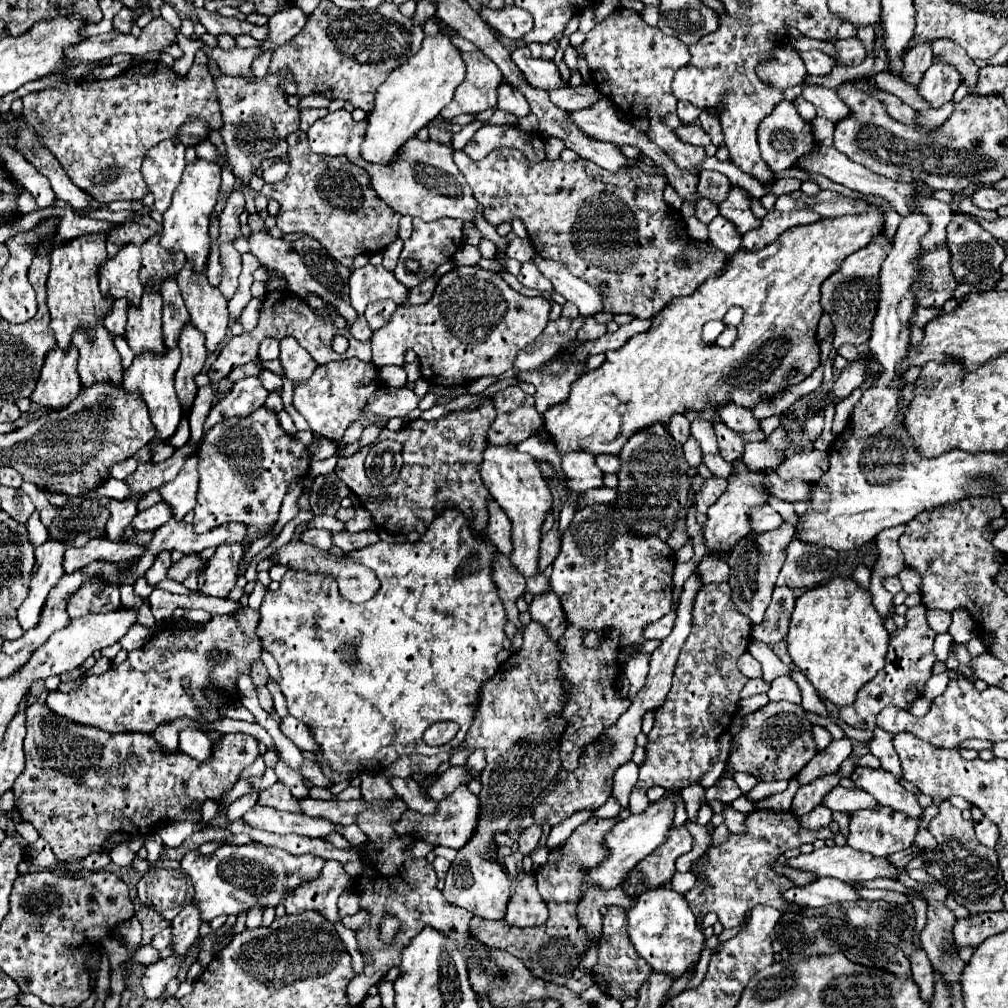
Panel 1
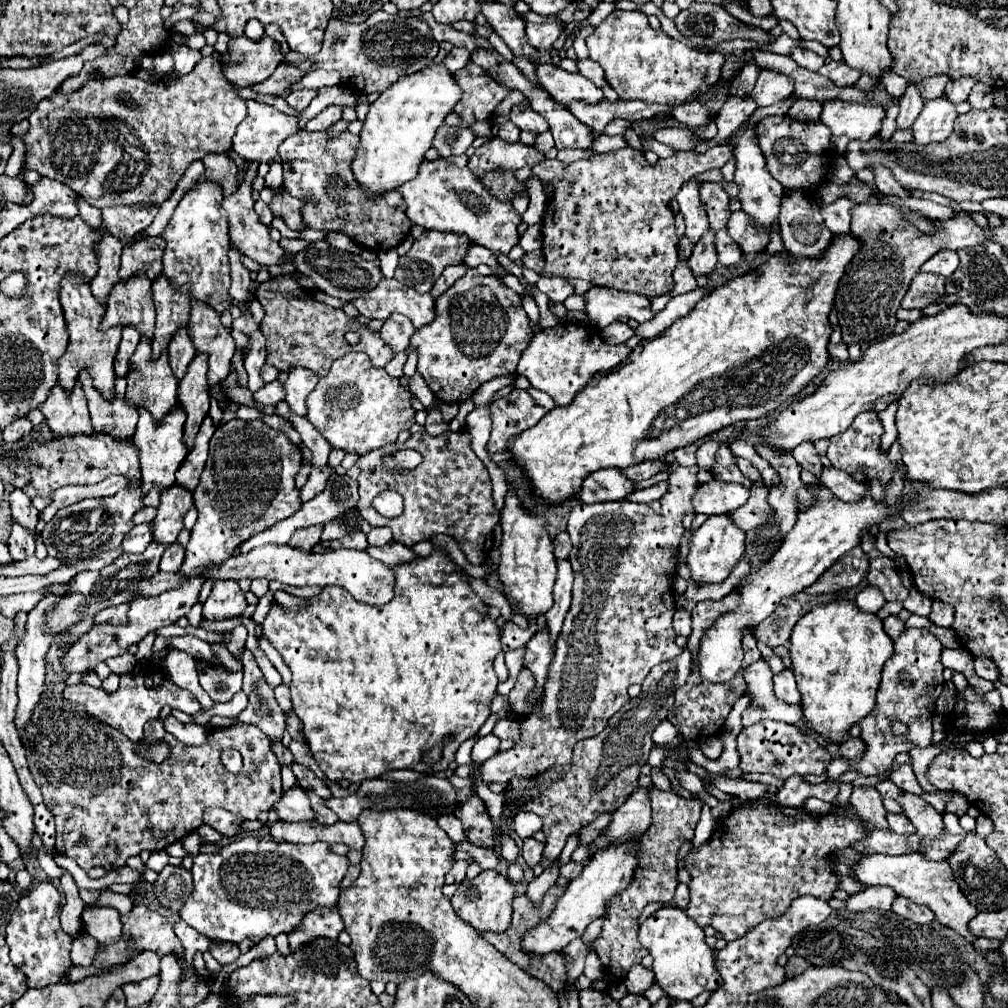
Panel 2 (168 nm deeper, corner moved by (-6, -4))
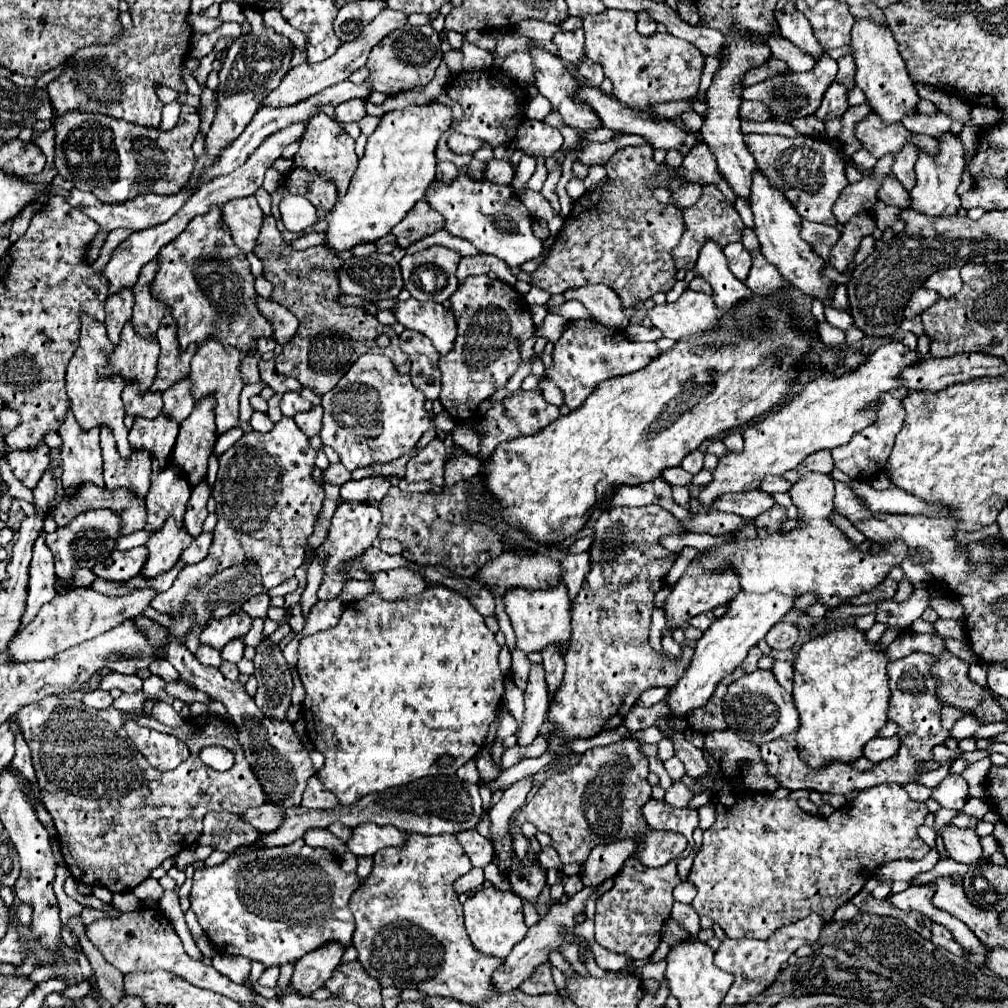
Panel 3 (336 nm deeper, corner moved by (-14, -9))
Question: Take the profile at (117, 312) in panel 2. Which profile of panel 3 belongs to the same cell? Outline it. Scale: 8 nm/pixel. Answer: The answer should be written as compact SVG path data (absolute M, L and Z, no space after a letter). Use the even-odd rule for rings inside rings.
M127 321L115 351L109 355L107 369L103 371L105 375L119 373L123 379L137 379L141 383L141 391L147 391L157 373L159 349L157 339L135 335L133 323Z

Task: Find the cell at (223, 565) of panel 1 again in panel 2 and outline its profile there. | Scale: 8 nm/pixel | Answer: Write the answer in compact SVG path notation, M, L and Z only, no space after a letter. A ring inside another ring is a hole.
M217 580L213 590L203 604L203 618L205 620L227 620L227 618L241 618L247 608L247 600L237 584L237 580Z

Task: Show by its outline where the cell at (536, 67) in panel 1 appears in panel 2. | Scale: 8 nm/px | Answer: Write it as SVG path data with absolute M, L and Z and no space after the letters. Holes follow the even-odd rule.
M537 64L535 68L541 86L565 106L573 100L581 100L587 104L597 104L605 100L601 88L597 88L591 80L583 78L581 74L569 74L553 64Z

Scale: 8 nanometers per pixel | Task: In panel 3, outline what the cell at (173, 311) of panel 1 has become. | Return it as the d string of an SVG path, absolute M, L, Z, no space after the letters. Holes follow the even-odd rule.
M183 377L175 381L167 391L163 391L163 403L167 415L175 415L175 419L179 419L181 423L191 413L191 407L195 403L191 395L191 379Z

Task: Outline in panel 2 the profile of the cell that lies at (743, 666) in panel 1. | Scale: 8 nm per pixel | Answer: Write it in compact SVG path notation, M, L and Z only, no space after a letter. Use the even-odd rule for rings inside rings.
M757 660L751 666L745 668L743 672L747 690L745 694L751 696L751 704L743 712L743 726L753 726L759 720L779 720L779 722L789 722L789 724L799 724L803 722L803 714L799 706L791 706L773 694L773 672L771 668L763 662Z

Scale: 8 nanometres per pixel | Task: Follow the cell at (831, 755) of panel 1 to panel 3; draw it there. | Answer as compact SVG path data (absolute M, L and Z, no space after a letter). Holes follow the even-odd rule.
M875 737L871 739L865 747L863 747L863 757L873 761L873 763L879 763L883 759L889 759L897 753L899 749L899 737L889 737L889 739L883 739L883 737Z

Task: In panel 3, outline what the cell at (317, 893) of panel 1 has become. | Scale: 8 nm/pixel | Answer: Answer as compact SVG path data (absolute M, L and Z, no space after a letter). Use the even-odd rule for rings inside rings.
M337 941L325 943L317 947L315 951L303 955L295 963L295 973L291 977L291 983L301 995L311 995L315 989L323 987L325 981L331 977L333 969L341 963L345 947Z

